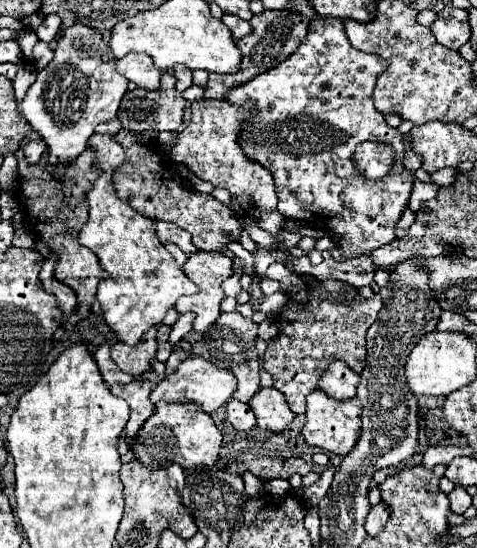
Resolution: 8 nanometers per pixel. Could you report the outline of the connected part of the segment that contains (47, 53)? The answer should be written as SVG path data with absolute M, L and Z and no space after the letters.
M39 41L35 47L33 47L33 63L37 69L43 69L49 61L53 59L53 51L47 47L47 43Z

